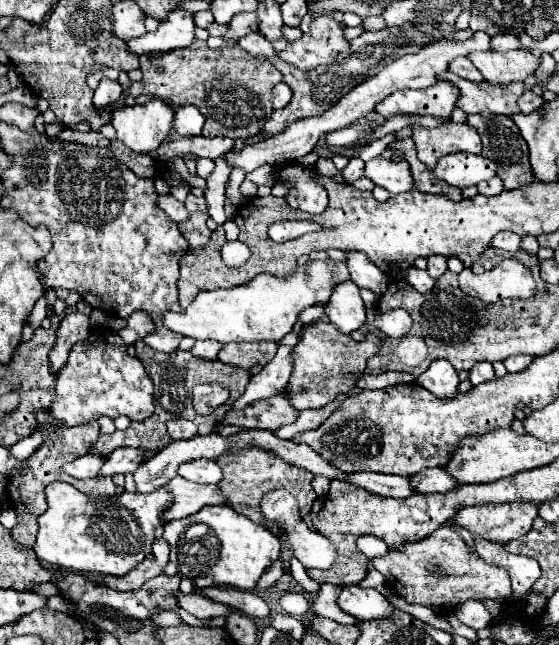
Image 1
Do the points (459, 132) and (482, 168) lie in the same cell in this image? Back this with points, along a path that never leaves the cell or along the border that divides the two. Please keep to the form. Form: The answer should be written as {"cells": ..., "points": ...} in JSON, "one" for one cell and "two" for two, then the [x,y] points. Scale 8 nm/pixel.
{"cells":"two","points":[[431,170],[435,168],[439,159],[451,153],[467,152],[481,154]]}

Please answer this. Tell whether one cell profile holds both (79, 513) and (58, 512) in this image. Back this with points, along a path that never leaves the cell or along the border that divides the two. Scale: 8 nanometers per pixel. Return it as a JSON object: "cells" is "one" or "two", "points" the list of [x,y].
{"cells":"one","points":[[77,505]]}

